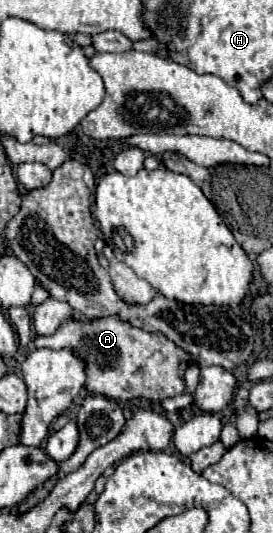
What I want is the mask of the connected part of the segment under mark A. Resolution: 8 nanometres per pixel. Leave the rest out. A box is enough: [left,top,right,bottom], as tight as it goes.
[34,316,192,404]

